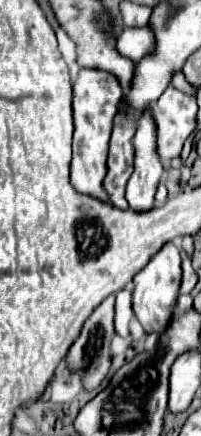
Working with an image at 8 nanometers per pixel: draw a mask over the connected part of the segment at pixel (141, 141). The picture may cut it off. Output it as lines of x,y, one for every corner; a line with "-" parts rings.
145,111
137,121
135,145
135,171
127,183
125,199
133,211
149,211
155,207
157,183
163,175
163,167
155,147
155,123
151,111

